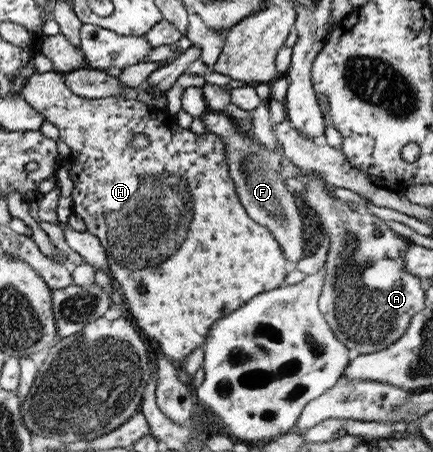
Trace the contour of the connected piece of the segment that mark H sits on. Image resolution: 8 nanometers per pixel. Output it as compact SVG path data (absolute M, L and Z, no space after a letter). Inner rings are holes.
M56 71L35 73L25 82L20 98L43 115L45 121L57 127L59 138L73 152L65 161L73 182L71 190L72 212L81 218L86 231L96 236L99 244L103 247L108 264L108 274L120 291L129 319L149 343L162 350L169 361L181 366L181 362L190 352L202 346L207 331L218 318L227 316L233 310L237 310L239 306L246 304L260 292L267 292L282 285L283 278L287 274L285 258L267 228L251 220L247 216L245 208L241 206L233 181L228 175L223 141L215 133L203 132L198 128L183 129L177 125L173 115L167 111L147 108L143 102L124 100L123 98L115 99L114 97L85 99L76 96L65 86L64 74ZM135 133L141 133L141 135L147 137L147 146L137 151L132 150L129 146L129 141L133 139Z

